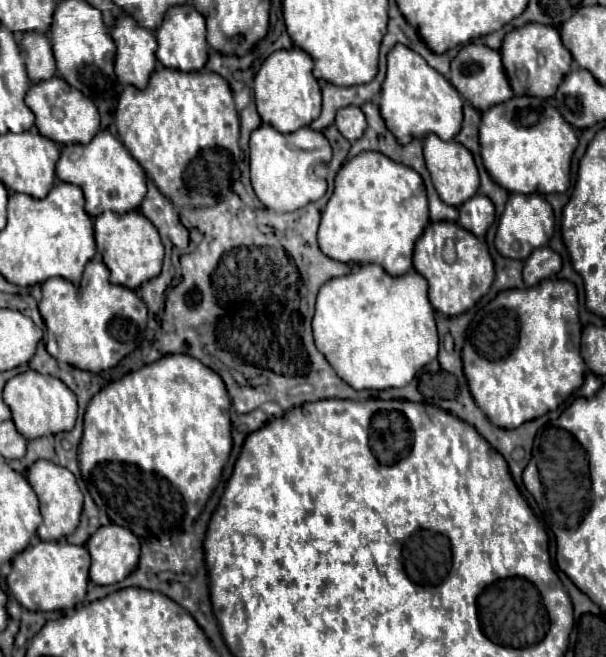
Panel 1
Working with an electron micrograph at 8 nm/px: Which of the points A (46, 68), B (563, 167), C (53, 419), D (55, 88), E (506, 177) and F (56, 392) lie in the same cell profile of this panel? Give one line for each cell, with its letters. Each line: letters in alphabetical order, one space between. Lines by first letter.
A
B E
C F
D

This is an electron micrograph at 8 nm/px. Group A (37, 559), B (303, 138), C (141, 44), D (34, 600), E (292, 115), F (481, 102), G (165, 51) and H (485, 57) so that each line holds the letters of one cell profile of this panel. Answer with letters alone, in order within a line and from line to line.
A D
B
C
E
F H
G

